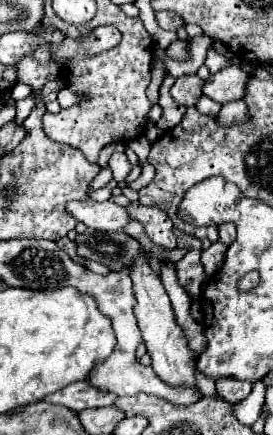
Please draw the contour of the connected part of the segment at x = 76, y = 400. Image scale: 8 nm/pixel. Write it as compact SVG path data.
M85 380L73 382L73 384L61 388L59 392L53 392L53 394L45 396L45 402L65 406L73 412L81 412L85 408L111 406L113 400L115 400L115 396L107 396L107 392L99 392L99 390L91 388Z

